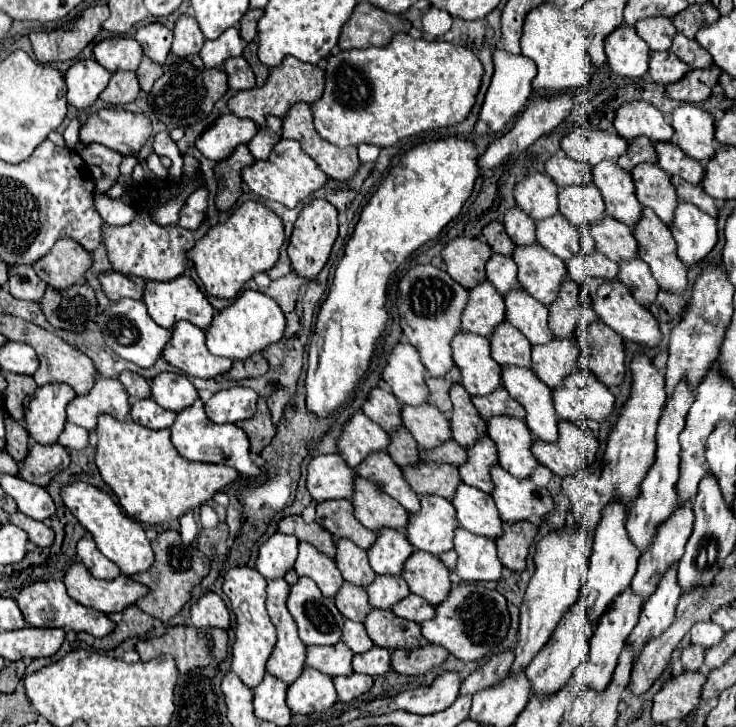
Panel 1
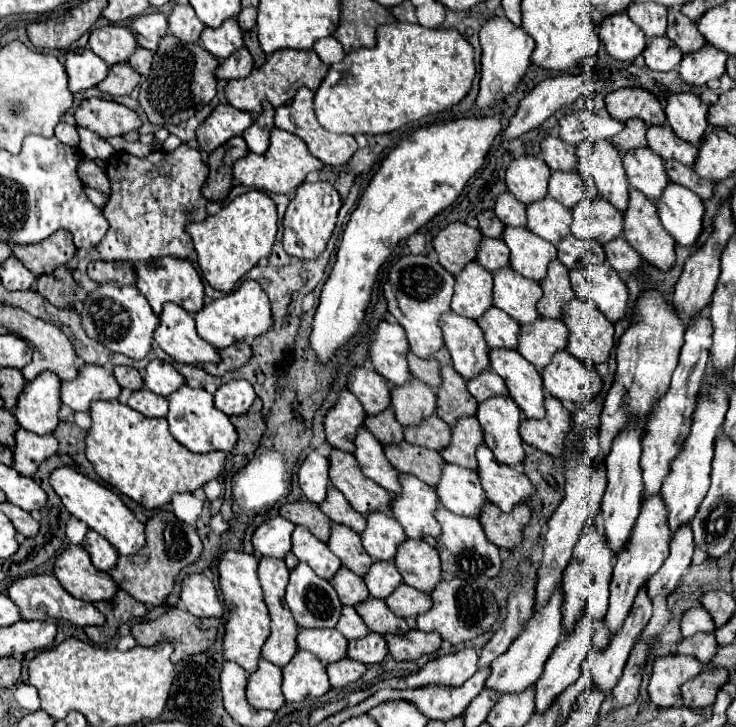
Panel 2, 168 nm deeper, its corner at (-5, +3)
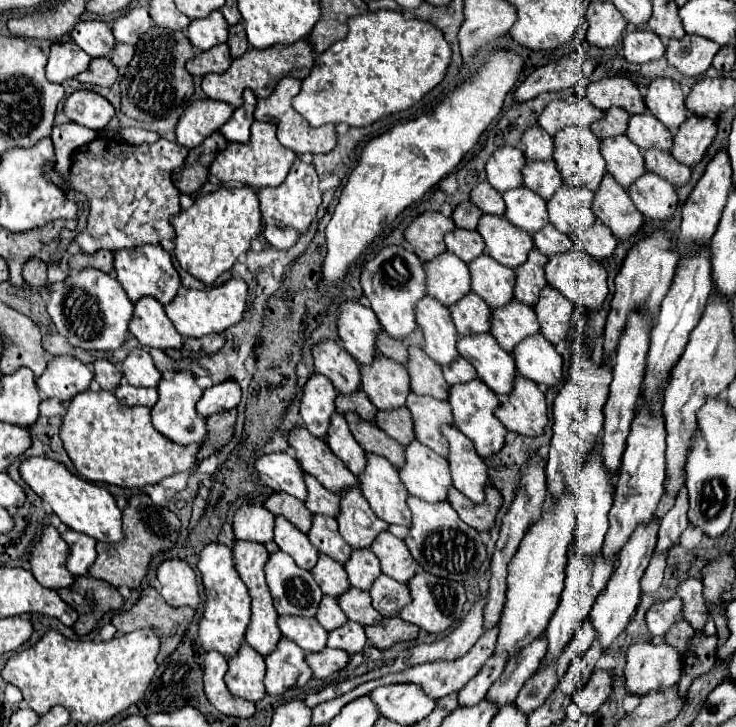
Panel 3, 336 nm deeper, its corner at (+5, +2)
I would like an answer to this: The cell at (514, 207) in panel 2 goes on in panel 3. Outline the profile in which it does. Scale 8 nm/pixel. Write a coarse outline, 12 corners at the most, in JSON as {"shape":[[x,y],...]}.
{"shape":[[486,180],[472,188],[470,198],[482,212],[502,216],[500,192]]}

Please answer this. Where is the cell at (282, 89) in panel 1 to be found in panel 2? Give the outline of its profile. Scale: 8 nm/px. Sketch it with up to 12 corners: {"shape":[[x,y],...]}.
{"shape":[[280,49],[226,97],[252,117],[292,101],[326,75],[314,51]]}

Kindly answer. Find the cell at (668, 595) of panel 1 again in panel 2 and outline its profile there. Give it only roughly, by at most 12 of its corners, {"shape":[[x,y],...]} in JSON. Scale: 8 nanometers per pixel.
{"shape":[[690,527],[670,541],[668,559],[646,585],[650,599],[668,597],[694,553]]}

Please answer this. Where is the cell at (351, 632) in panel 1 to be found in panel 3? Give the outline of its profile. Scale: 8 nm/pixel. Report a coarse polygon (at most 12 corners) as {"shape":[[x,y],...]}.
{"shape":[[322,596],[316,620],[334,630],[346,622],[346,614],[330,596]]}

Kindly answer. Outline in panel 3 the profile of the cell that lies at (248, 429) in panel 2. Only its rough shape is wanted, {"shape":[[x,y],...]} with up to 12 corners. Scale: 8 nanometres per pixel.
{"shape":[[236,410],[206,418],[206,442],[198,460],[208,458],[232,438]]}

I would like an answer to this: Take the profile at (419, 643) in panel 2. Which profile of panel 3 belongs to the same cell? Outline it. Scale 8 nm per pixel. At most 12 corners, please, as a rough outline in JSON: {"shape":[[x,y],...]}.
{"shape":[[398,616],[364,626],[372,646],[386,650],[394,642],[414,640],[418,626]]}

